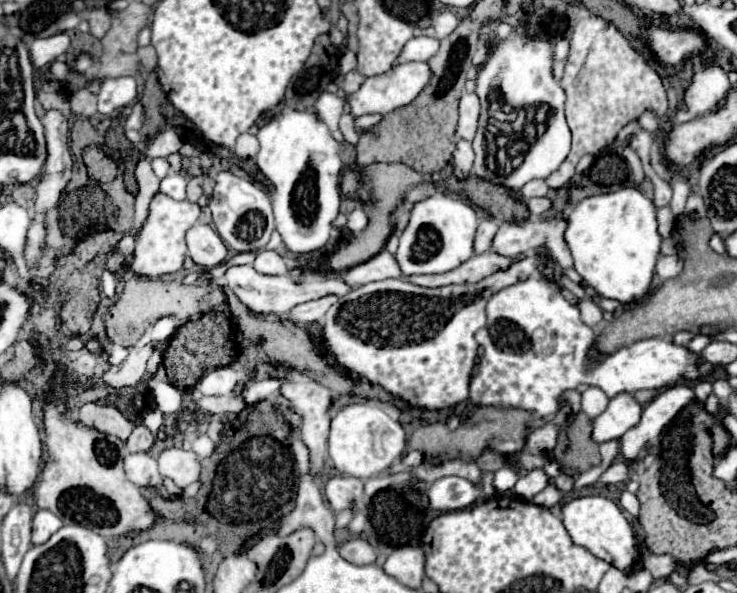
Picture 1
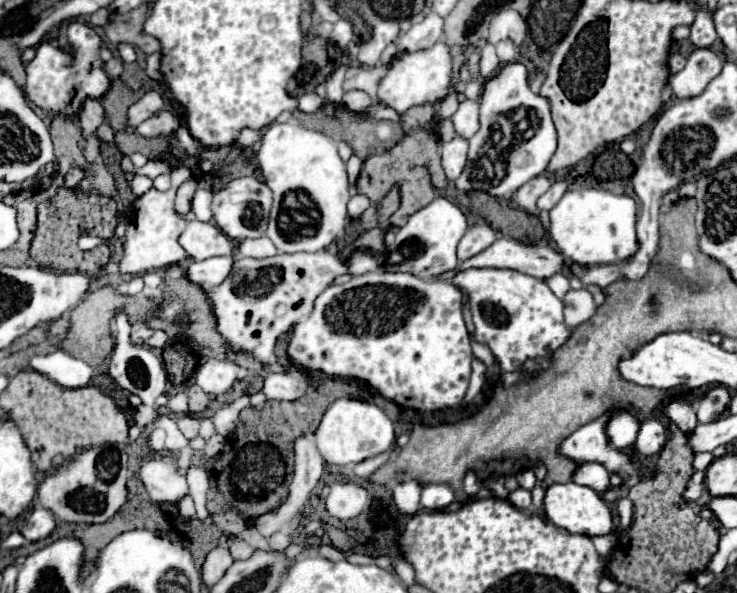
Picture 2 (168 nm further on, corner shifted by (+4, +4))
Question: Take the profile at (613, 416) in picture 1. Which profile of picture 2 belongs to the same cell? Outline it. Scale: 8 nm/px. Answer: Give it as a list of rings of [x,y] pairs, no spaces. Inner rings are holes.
[[[611,410],[603,412],[593,422],[581,426],[561,444],[561,454],[565,454],[575,462],[599,462],[609,472],[615,472],[619,476],[629,476],[635,472],[637,462],[633,456],[627,456],[607,444],[605,428],[609,420],[611,420]]]

